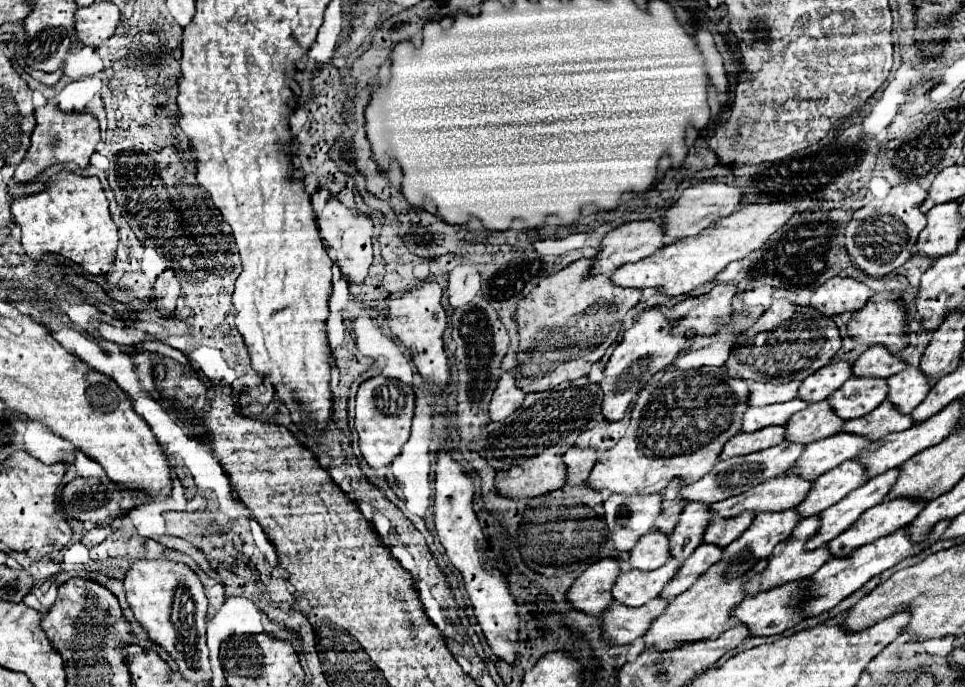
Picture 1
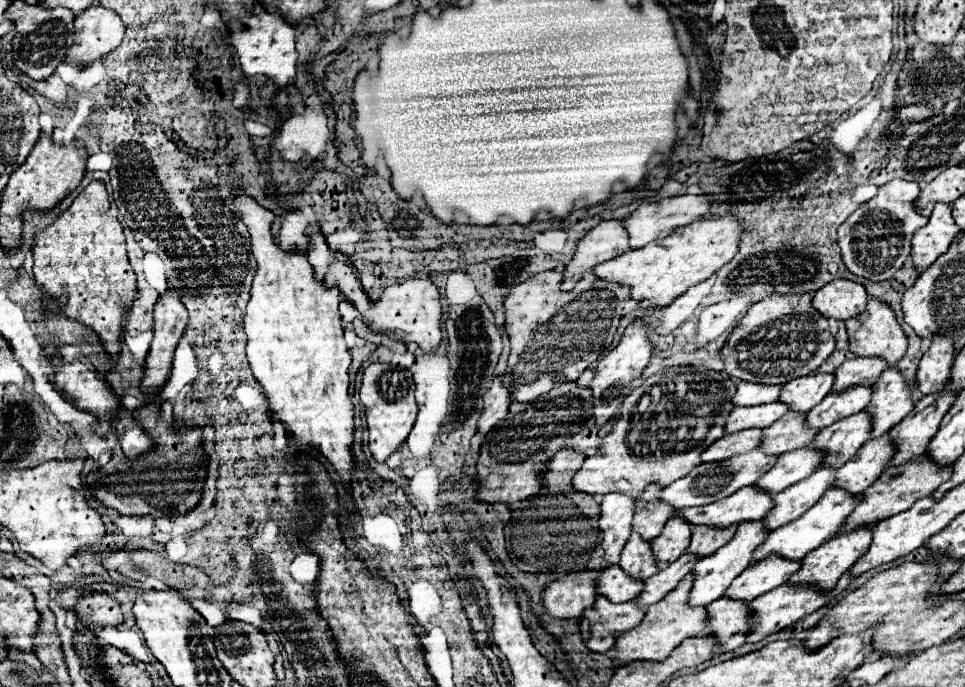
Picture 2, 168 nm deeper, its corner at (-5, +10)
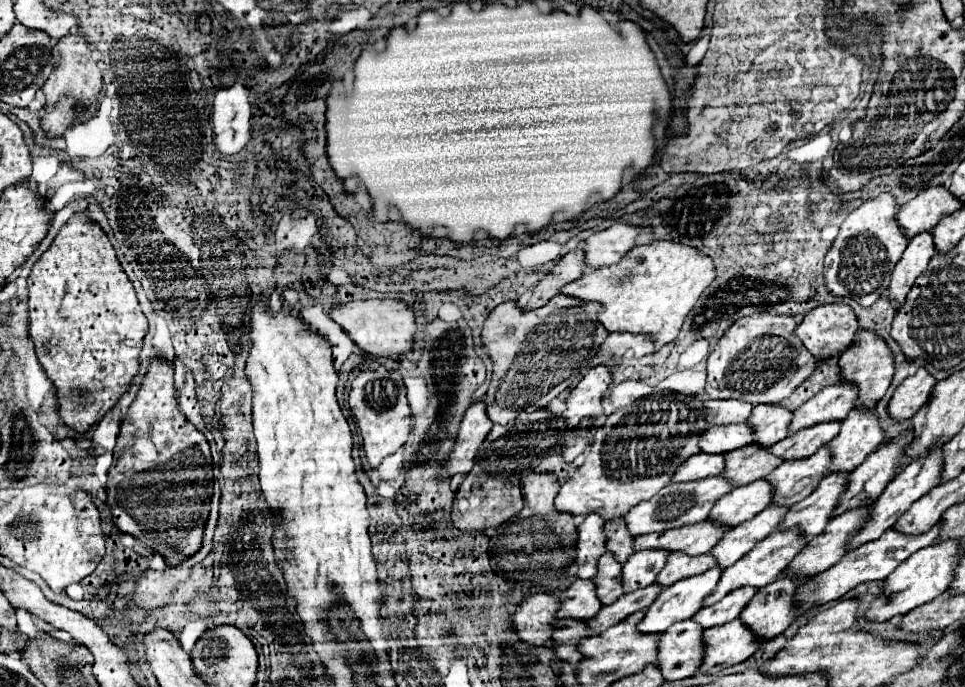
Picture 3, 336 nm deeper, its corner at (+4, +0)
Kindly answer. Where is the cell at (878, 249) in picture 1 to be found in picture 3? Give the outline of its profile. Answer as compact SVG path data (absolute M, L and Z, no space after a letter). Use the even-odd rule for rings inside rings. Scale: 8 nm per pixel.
M881 193L865 201L841 223L839 235L825 255L825 283L837 297L853 297L863 307L873 305L879 297L887 295L891 271L901 259L909 239L901 233L895 219L899 205L891 193Z

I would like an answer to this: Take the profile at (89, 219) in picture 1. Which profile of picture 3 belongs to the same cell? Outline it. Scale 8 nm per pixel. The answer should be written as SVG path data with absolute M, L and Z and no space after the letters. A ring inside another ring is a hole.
M85 211L73 213L31 269L29 333L35 343L39 363L57 387L63 423L77 433L85 433L91 425L95 425L127 391L131 377L137 373L141 341L147 333L147 319L141 313L135 289L127 279L107 233L103 233L103 229Z

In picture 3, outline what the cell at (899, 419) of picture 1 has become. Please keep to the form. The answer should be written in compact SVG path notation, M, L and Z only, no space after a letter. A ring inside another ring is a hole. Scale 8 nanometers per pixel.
M829 445L819 447L805 459L795 459L793 463L783 461L771 475L765 477L773 483L773 503L791 507L811 495L811 491L817 489L817 483L829 473L831 463Z

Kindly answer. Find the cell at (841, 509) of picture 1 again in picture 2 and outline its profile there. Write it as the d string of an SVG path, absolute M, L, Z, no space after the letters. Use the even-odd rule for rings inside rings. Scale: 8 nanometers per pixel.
M828 489L820 501L810 507L802 517L798 517L796 521L790 521L778 529L774 529L764 545L758 545L756 551L754 551L754 559L750 561L750 565L756 565L758 561L770 557L770 555L778 555L782 559L788 559L788 561L802 561L804 555L808 555L812 549L816 549L818 545L822 545L822 541L828 541L840 527L842 527L842 521L848 517L850 509L854 509L854 505L858 503L860 495L858 497L850 497L848 493L842 493L842 489Z

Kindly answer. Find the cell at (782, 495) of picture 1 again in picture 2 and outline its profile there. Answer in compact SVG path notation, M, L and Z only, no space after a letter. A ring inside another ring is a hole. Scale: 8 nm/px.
M742 487L738 493L724 497L722 501L714 501L704 507L678 509L672 517L680 517L690 525L706 525L726 529L730 525L740 525L744 521L758 521L770 511L772 495L762 493L754 487Z

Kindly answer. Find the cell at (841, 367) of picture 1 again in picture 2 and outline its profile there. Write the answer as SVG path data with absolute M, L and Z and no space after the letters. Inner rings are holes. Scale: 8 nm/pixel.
M818 373L818 375L788 381L782 387L778 401L786 403L794 413L808 413L830 393L830 385L834 383L832 379L834 375Z

